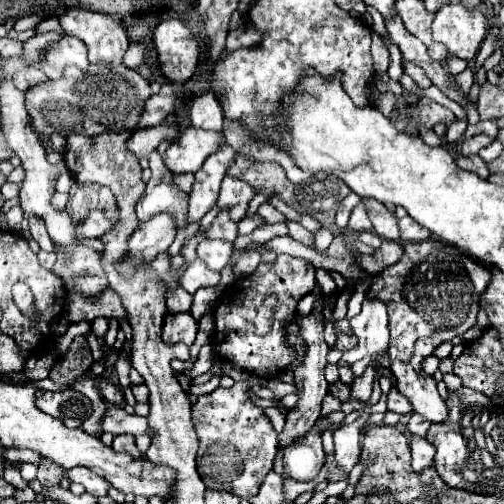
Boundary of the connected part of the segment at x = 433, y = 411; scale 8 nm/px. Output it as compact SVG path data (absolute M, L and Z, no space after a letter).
M440 240L408 242L404 244L402 258L376 274L368 298L382 300L388 308L390 326L390 372L396 378L400 394L412 402L412 412L420 414L432 424L446 422L448 408L436 390L432 376L422 374L422 360L446 340L462 336L476 324L480 296L488 288L492 272L462 254L458 248Z

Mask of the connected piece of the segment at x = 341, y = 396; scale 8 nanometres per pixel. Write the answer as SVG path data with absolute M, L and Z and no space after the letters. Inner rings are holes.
M336 382L336 384L330 384L330 390L328 390L334 398L338 398L340 402L346 402L350 398L350 388L342 382Z

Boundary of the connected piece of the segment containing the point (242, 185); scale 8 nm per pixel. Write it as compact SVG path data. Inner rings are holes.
M226 176L222 180L218 208L230 208L230 218L234 222L240 222L246 216L248 202L254 198L254 194L256 194L256 190L248 182L244 182L240 178Z

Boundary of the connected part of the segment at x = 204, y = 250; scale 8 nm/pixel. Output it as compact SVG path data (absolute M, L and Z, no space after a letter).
M206 238L206 240L202 240L198 244L196 252L206 262L208 268L220 272L228 264L228 260L232 256L233 246L232 243L224 240L210 240L210 238Z

